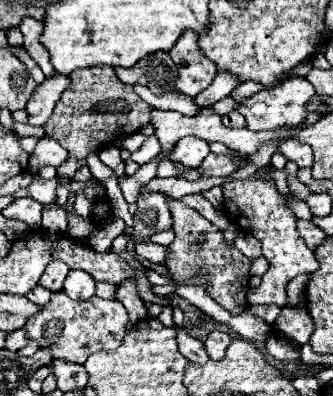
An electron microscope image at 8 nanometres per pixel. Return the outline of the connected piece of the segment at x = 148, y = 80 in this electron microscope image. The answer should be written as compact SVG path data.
M168 52L148 54L132 68L114 68L114 72L124 84L144 84L154 94L172 92L178 74L176 64L168 56Z

